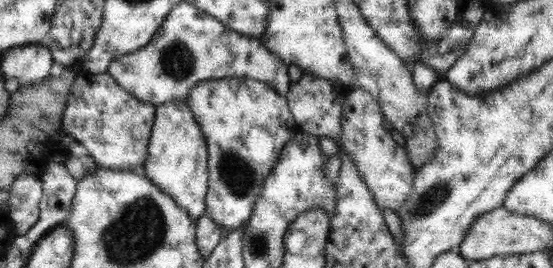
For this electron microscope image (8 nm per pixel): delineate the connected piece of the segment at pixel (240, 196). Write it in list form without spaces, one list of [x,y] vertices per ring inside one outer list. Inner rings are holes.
[[[223,78],[195,83],[185,99],[189,111],[199,123],[208,153],[208,189],[206,213],[220,229],[235,231],[249,221],[264,180],[277,165],[282,147],[301,131],[286,99],[266,83],[255,79]],[[247,143],[269,146],[269,159],[261,163],[251,157]]]

